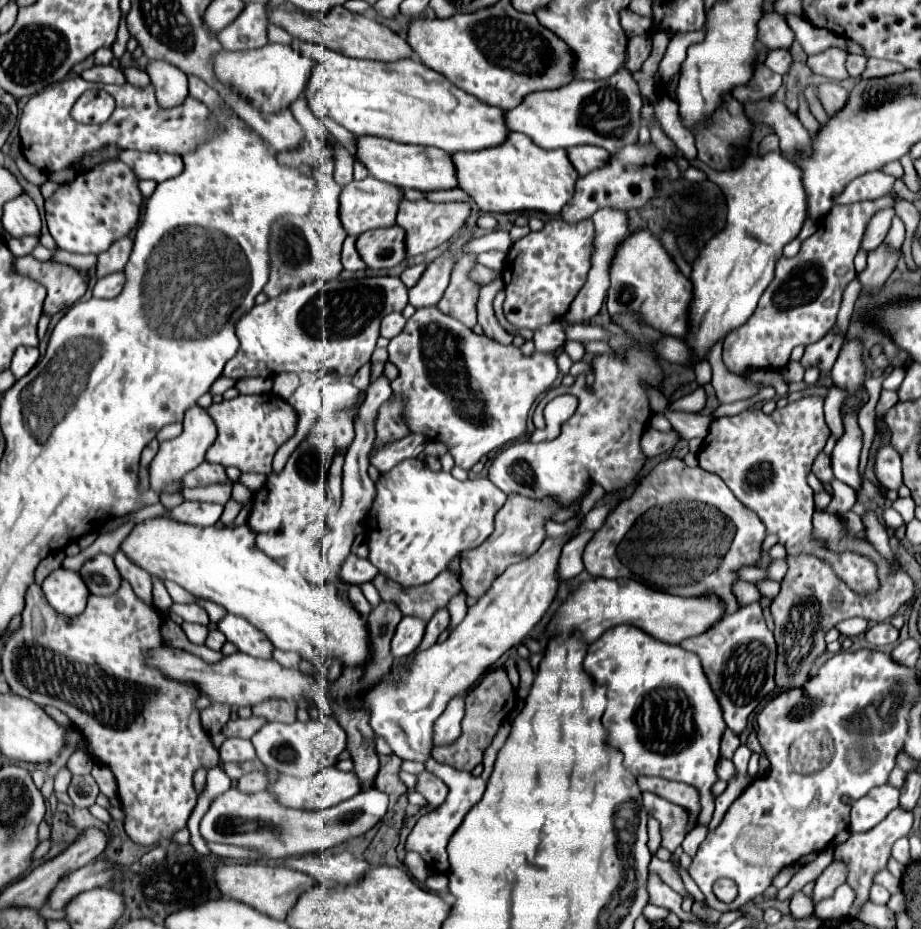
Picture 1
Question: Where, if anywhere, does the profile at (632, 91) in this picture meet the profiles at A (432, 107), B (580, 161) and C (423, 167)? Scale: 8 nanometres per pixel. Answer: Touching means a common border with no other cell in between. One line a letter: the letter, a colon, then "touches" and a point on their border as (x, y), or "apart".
A: touches (503, 121)
B: touches (592, 145)
C: apart

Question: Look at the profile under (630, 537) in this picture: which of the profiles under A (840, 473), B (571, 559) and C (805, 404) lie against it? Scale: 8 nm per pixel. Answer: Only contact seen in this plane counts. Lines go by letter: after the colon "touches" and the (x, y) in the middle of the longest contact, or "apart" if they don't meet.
A: apart
B: touches (584, 550)
C: touches (736, 497)

